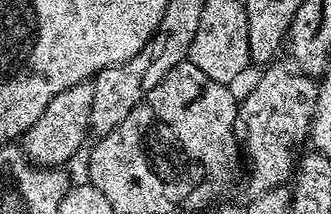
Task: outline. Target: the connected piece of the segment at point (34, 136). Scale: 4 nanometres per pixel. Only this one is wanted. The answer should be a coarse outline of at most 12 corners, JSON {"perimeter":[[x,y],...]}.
{"perimeter":[[91,80],[54,95],[24,132],[34,165],[67,166],[90,137]]}

